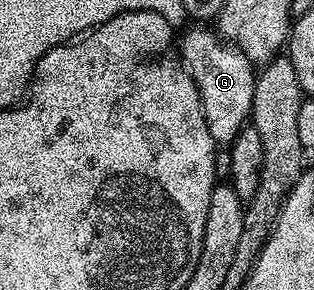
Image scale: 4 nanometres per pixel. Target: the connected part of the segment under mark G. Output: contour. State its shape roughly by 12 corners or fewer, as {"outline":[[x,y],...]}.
{"outline":[[205,24],[180,35],[207,132],[232,144],[253,113],[255,66]]}

